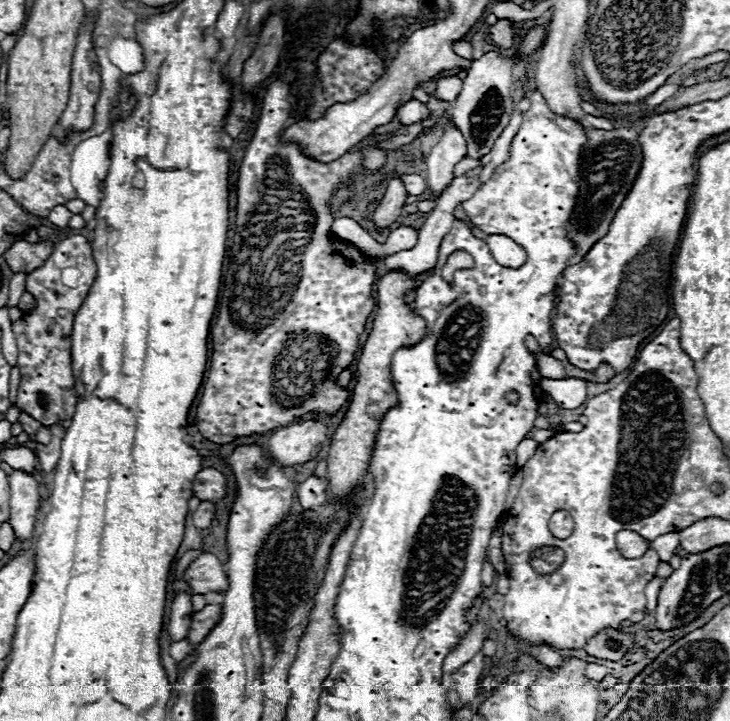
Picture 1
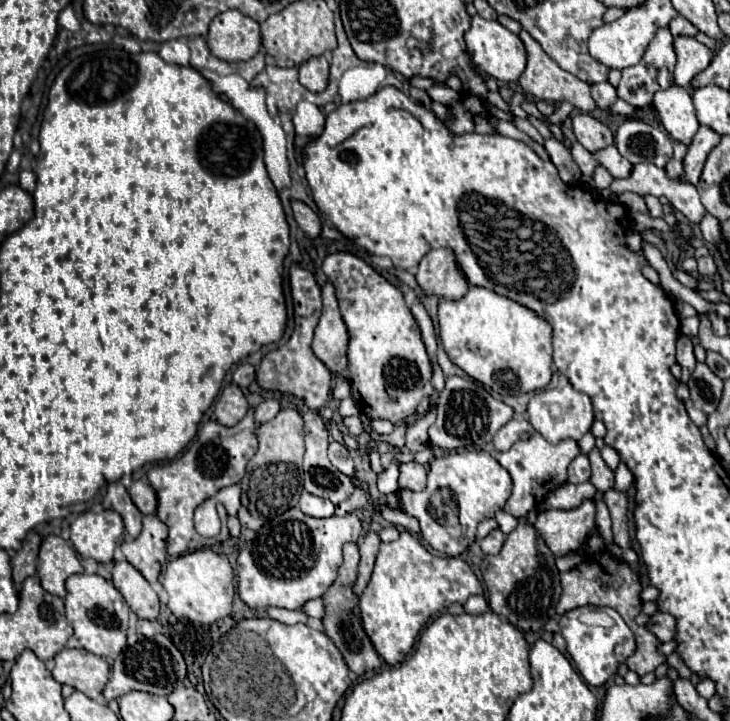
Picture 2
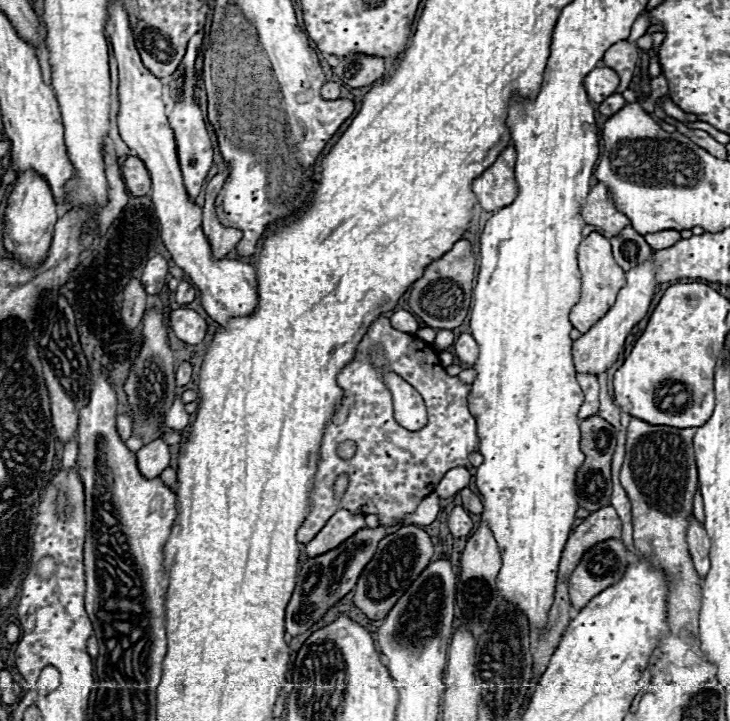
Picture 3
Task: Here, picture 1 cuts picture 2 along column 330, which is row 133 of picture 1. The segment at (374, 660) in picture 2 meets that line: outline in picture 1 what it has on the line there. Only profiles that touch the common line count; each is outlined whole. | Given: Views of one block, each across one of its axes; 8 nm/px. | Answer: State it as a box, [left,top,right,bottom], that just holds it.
[566,128,642,258]

